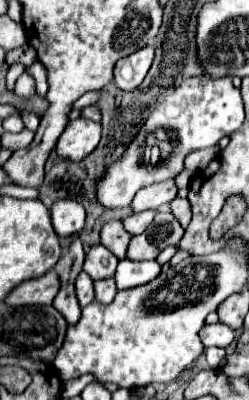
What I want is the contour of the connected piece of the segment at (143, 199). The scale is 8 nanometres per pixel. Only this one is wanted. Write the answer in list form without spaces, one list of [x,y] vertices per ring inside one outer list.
[[[166,180],[166,182],[160,182],[160,184],[152,184],[152,186],[140,190],[134,196],[130,208],[132,208],[132,212],[144,212],[144,210],[160,208],[164,204],[170,204],[176,198],[176,192],[178,192],[178,188],[176,188],[174,180]]]

